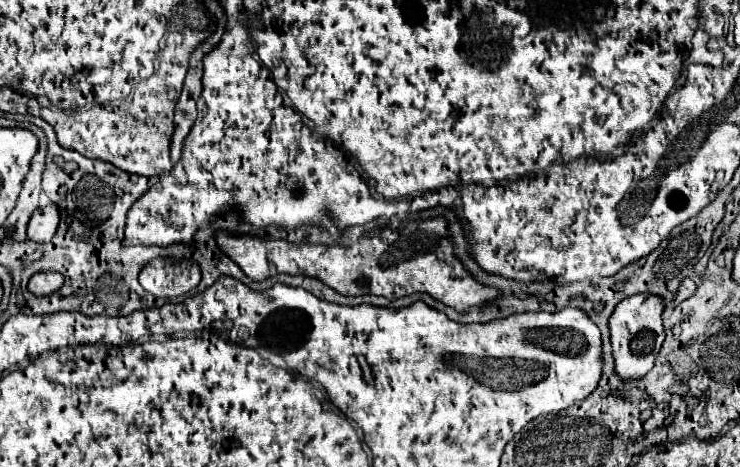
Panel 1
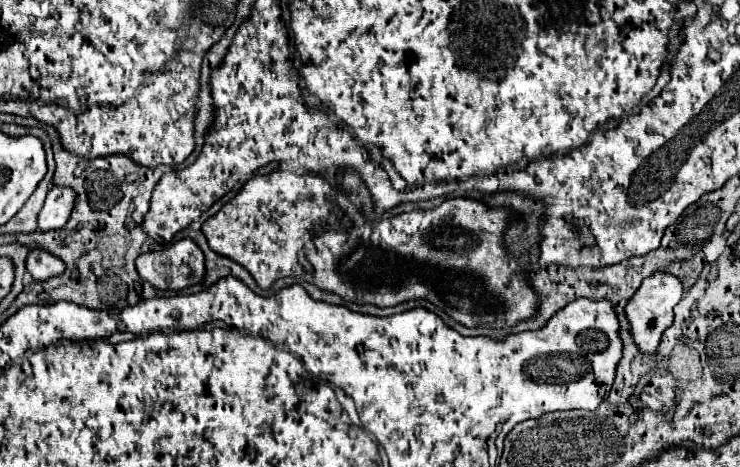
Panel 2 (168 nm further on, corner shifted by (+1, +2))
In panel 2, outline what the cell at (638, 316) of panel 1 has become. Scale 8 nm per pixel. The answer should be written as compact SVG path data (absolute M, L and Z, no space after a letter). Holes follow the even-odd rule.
M656 272L652 276L648 276L640 288L636 290L636 294L628 300L624 312L626 312L626 320L630 324L630 334L634 338L634 344L636 348L642 352L642 354L654 354L658 344L660 344L660 338L662 338L662 332L672 326L672 318L674 318L674 312L672 308L680 302L682 298L682 284L678 278L674 278L672 274L668 272Z

